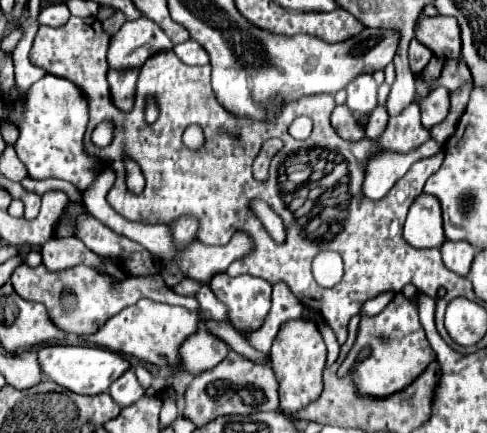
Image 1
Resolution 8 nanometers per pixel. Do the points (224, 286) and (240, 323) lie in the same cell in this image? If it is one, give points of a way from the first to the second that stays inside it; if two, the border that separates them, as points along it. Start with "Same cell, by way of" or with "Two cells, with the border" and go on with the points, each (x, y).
Same cell, by way of (235, 307)

